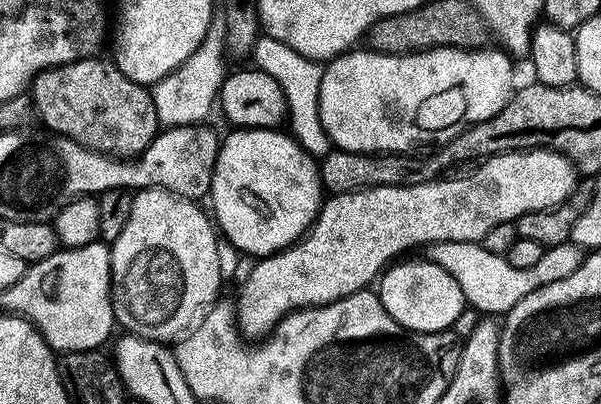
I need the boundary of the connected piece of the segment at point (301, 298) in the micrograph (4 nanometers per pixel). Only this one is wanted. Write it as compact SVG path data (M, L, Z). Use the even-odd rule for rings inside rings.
M548 149L491 155L481 165L474 175L465 175L462 179L438 177L430 183L419 185L368 187L342 195L330 194L322 202L313 226L296 243L274 255L258 258L254 262L257 264L246 273L241 292L235 298L238 331L246 340L260 341L270 335L283 316L293 311L302 311L305 307L322 307L356 291L366 290L373 278L374 282L386 267L409 253L404 251L412 247L421 249L443 241L480 243L494 225L512 223L523 213L559 205L559 201L566 199L579 182L579 172L570 159Z

